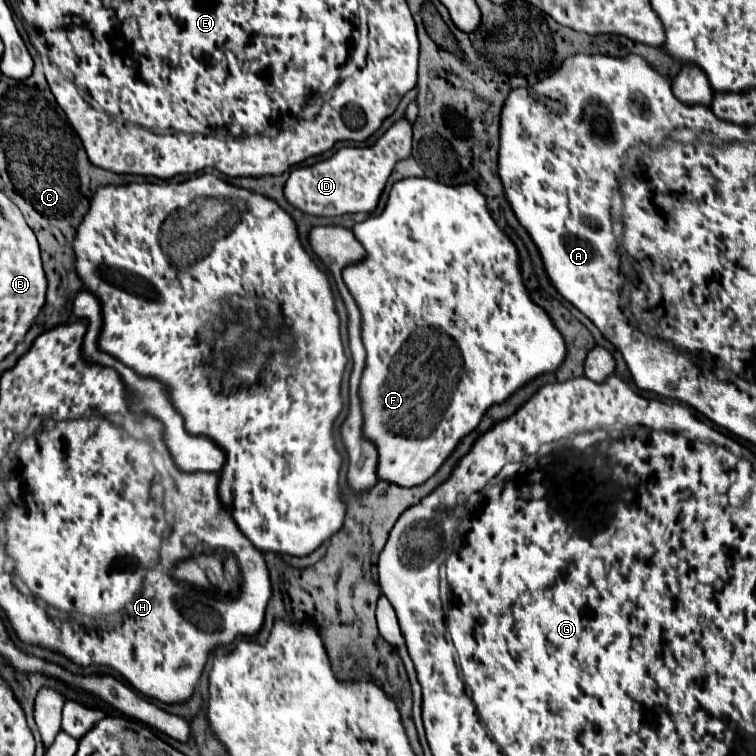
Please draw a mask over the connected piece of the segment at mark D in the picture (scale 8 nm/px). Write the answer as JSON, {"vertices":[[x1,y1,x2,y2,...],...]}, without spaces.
{"vertices":[[403,116,373,146,345,146,327,160,295,168,285,182,283,194,291,206,313,216,373,212,395,164,411,156,411,138,413,124]]}

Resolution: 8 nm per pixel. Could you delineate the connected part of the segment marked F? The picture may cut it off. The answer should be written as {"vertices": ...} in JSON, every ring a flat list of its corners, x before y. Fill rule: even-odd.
{"vertices":[[417,176,403,178,393,184,385,210,379,216,369,216,367,220,355,224,351,230,367,252,361,262,349,264,343,268,343,280,361,310,361,320,363,320,361,338,363,338,365,350,367,350,365,374,361,376,361,390,359,390,361,410,365,410,365,438,373,438,373,444,377,446,377,452,379,452,377,480,389,482,389,484,395,484,401,488,421,486,441,468,441,464,453,454,457,444,479,426,481,418,485,416,485,412,493,404,507,402,509,396,513,396,519,388,527,386,537,376,557,372,561,368,561,362,567,358,567,346,565,346,561,332,555,328,551,316,539,304,533,302,533,298,523,282,523,276,521,276,521,260,519,260,519,252,517,252,513,240,491,218,489,208,487,208,487,198,473,184,445,186,445,184,431,180,431,178,417,178],[401,236,403,236,403,240,411,242,409,244,411,252,403,254,401,256,403,260,395,264,393,244,395,244,395,240,401,240]]}

